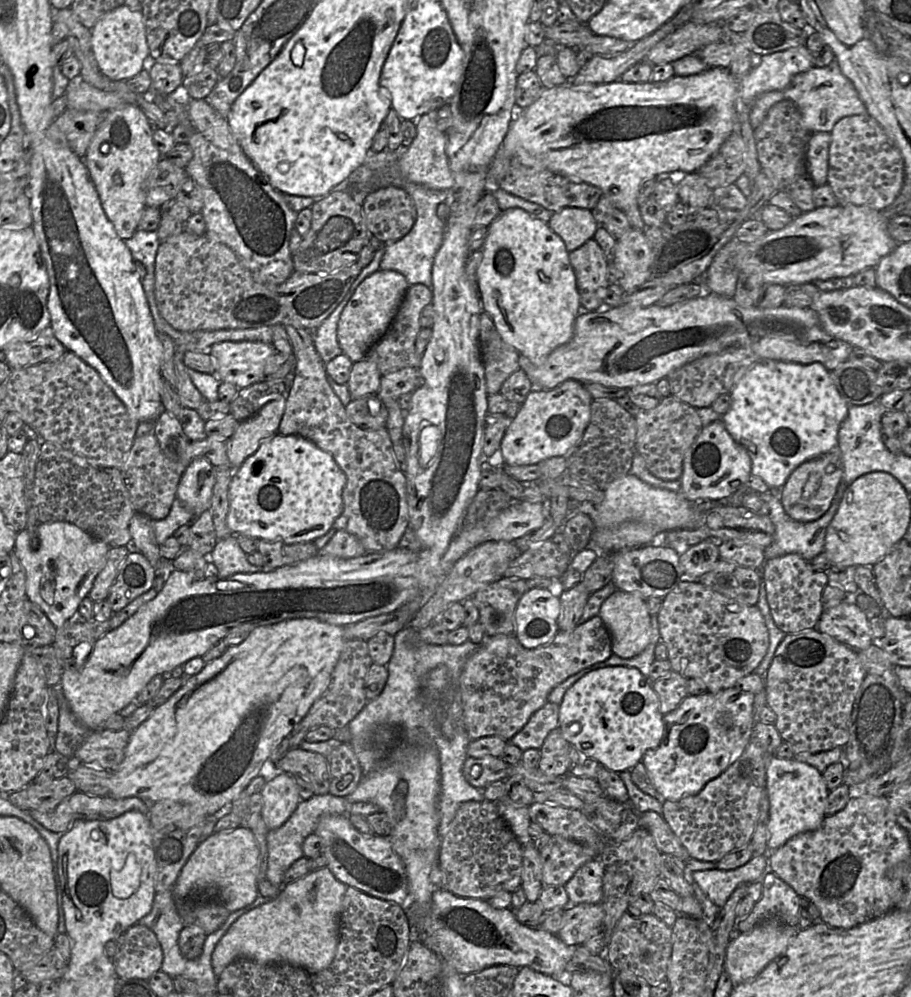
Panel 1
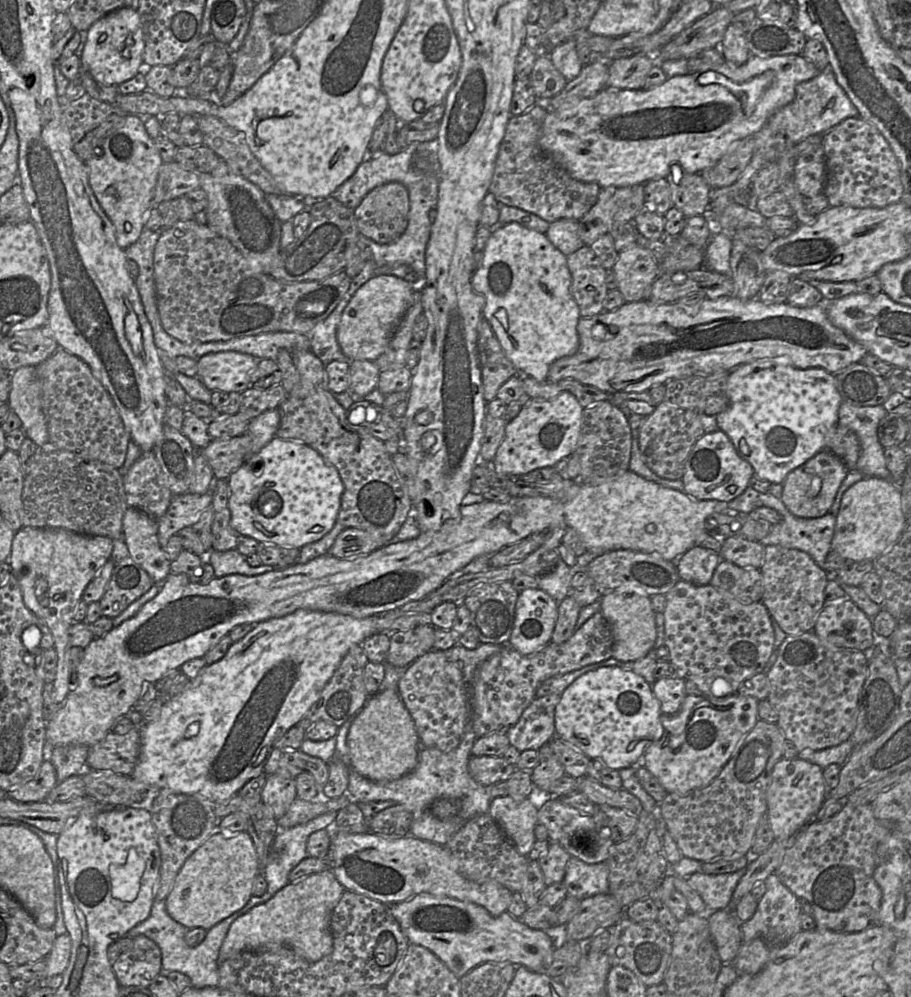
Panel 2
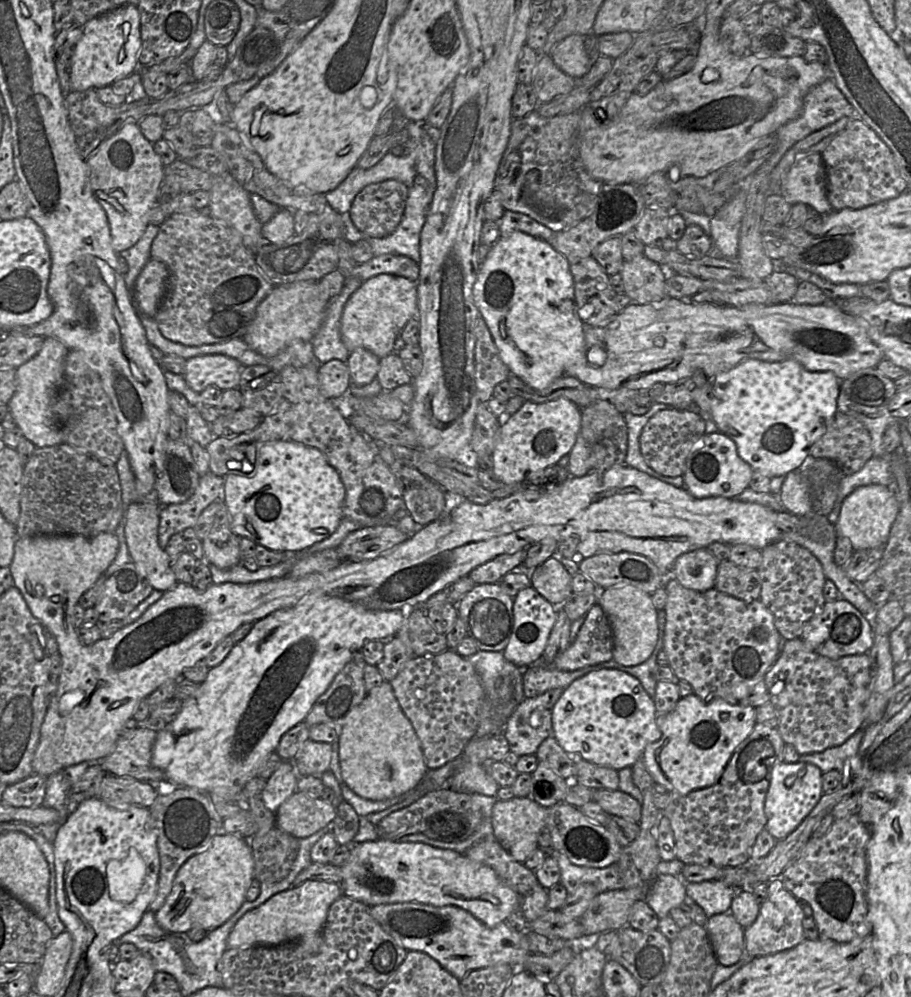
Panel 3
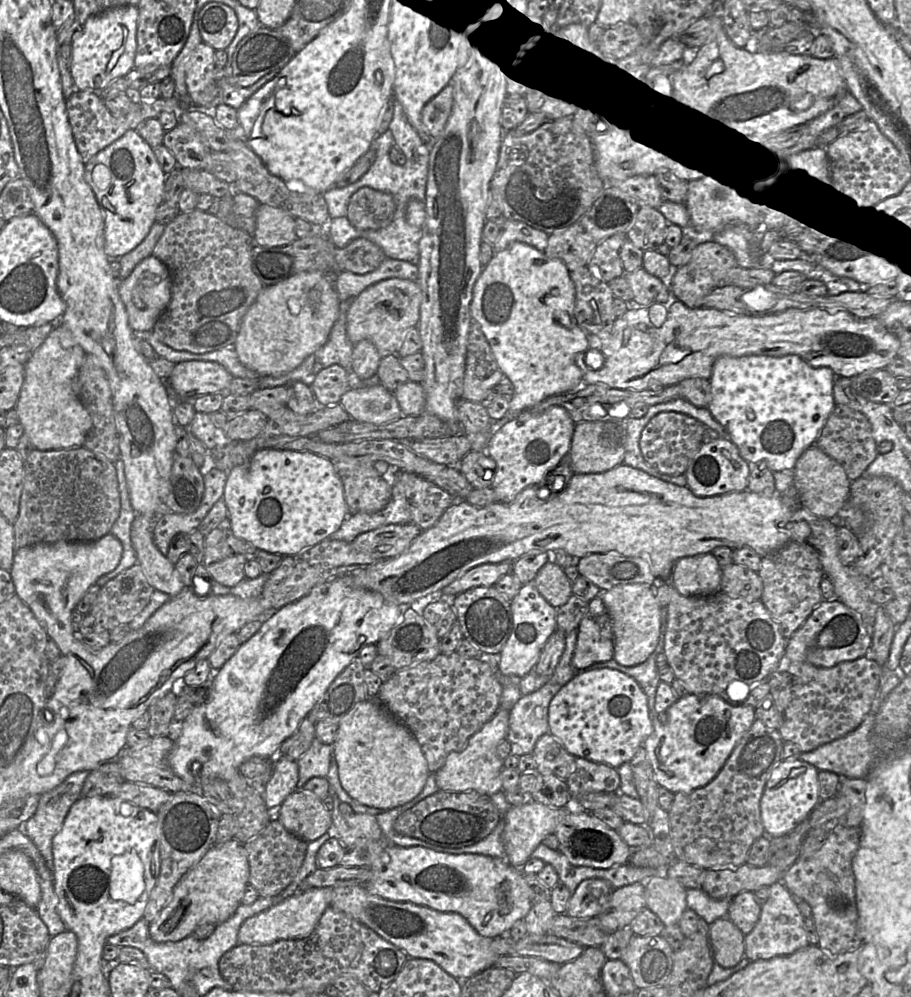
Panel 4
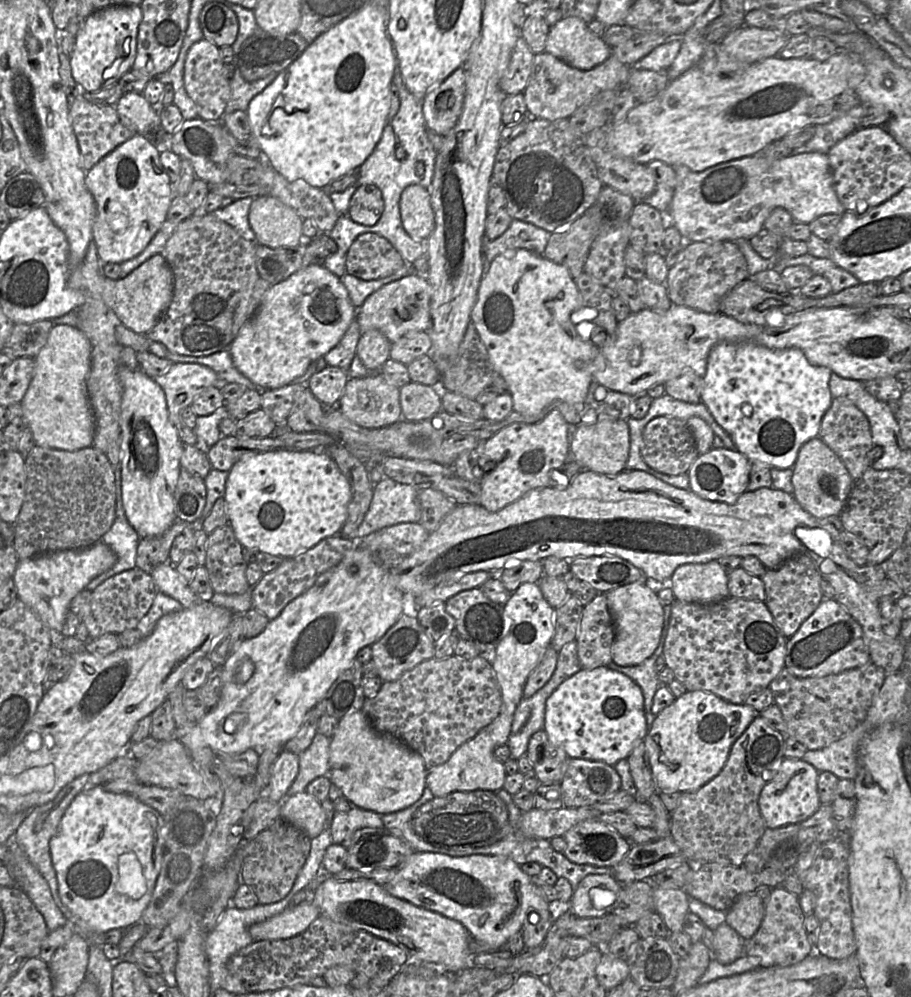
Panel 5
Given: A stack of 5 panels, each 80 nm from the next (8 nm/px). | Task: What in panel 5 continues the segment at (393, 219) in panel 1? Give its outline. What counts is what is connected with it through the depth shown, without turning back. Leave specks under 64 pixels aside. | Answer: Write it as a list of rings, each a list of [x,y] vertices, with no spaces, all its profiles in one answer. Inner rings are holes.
[[[365,184],[352,195],[346,215],[358,224],[373,226],[380,220],[384,207],[381,190],[373,184]]]

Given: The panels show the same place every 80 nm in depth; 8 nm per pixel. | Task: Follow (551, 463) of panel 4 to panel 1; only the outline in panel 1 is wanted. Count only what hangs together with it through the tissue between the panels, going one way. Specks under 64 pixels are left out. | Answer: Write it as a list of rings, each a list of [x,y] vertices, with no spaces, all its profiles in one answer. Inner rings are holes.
[[[566,380],[553,389],[532,389],[506,429],[500,444],[508,465],[534,465],[554,457],[564,456],[581,440],[591,416],[591,394],[577,380]]]

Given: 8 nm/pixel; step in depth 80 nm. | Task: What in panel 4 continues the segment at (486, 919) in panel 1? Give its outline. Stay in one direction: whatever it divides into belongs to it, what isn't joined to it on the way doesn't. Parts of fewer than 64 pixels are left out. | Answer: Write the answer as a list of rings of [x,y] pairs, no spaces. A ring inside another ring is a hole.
[[[341,886],[333,889],[331,904],[380,937],[403,950],[409,958],[428,959],[459,981],[464,981],[495,965],[502,955],[511,955],[511,942],[502,936],[481,936],[460,914],[440,912],[411,902],[396,902],[370,893],[364,886]]]

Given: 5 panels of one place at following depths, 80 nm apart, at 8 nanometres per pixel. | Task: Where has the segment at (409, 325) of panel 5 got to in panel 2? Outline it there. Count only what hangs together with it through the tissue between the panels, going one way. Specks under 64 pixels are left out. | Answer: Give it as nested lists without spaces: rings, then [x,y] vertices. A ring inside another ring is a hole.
[[[374,275],[352,296],[338,325],[337,339],[349,360],[375,361],[388,347],[395,330],[412,306],[417,285],[393,276]]]

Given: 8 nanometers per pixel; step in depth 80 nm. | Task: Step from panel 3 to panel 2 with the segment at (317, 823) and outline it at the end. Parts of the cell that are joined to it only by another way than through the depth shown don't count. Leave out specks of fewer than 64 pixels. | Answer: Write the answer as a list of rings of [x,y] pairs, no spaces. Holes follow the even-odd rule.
[[[344,793],[337,799],[318,795],[317,798],[304,801],[296,797],[287,812],[277,820],[278,829],[284,830],[292,828],[304,824],[317,816],[329,812],[338,812],[349,803],[351,802],[349,801],[348,793]]]

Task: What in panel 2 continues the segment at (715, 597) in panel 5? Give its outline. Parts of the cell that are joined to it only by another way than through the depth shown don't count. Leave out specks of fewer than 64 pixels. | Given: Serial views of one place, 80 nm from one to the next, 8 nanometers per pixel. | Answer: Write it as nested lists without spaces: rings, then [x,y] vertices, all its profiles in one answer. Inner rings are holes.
[[[695,545],[672,561],[676,561],[680,580],[702,586],[709,584],[720,556],[713,550]]]

